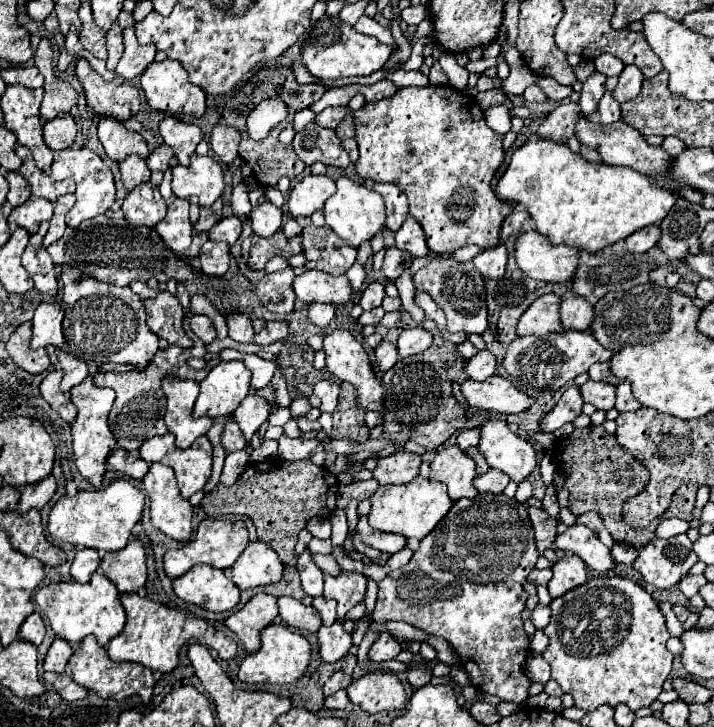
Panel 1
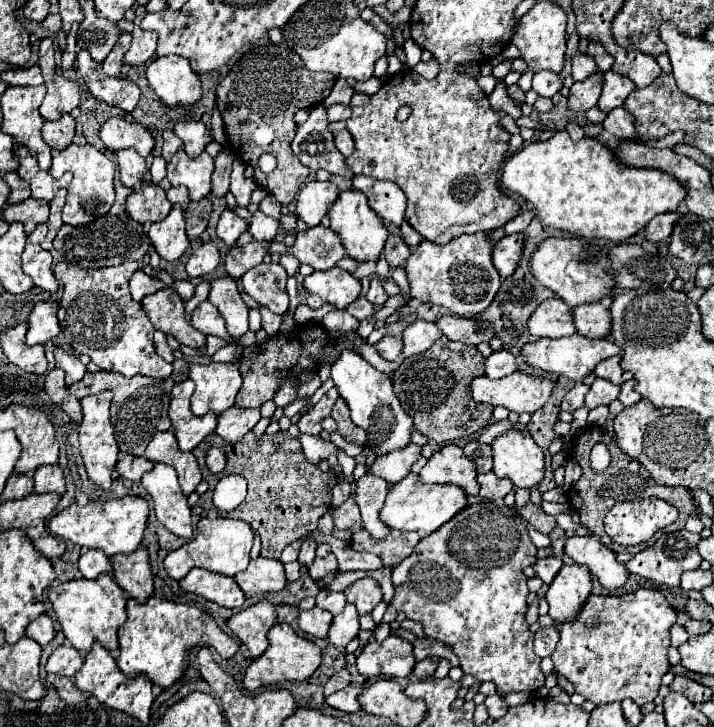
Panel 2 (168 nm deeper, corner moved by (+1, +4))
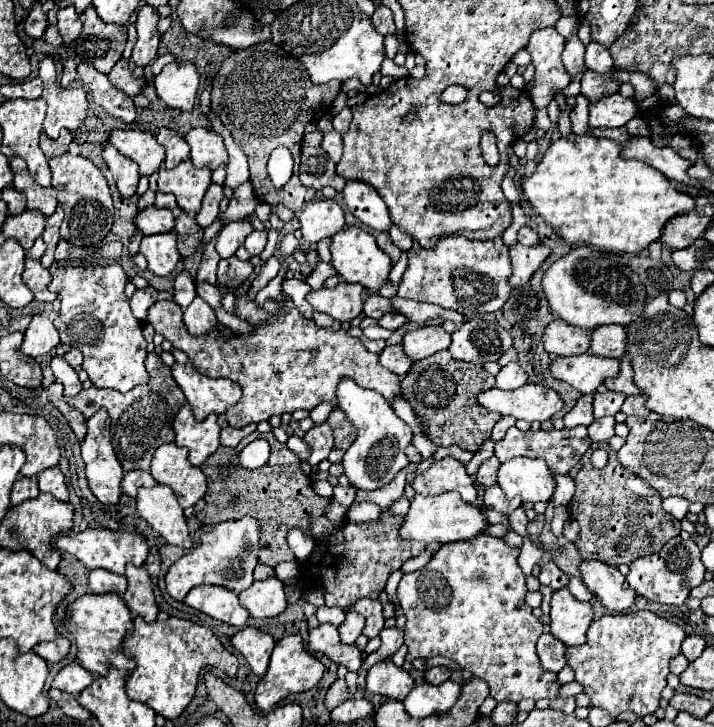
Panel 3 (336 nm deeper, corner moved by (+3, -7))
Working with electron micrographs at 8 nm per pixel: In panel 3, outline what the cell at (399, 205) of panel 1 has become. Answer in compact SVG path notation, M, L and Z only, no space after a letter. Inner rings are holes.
M348 181L344 187L344 201L352 215L356 215L372 231L390 231L394 225L390 211L378 191L362 181Z

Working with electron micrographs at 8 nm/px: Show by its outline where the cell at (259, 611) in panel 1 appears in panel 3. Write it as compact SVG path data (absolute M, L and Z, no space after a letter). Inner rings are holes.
M246 627L246 629L240 629L236 635L232 635L230 643L236 651L240 651L244 655L244 659L248 661L254 675L262 677L266 673L270 653L276 643L272 635L256 629L256 627Z

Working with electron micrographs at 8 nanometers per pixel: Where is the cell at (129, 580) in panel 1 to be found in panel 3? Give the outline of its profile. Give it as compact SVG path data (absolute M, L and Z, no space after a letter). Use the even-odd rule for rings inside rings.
M132 563L126 565L126 579L128 579L128 589L122 595L128 609L132 615L140 615L146 623L152 623L158 615L158 605L154 599L150 575L144 567L134 567Z

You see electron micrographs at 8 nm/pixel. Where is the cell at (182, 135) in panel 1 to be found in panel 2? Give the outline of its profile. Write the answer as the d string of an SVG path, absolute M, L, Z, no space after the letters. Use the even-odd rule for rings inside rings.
M186 120L186 122L178 122L174 126L174 134L184 142L184 152L190 158L196 158L204 152L206 144L212 142L212 136L208 132L208 128L204 130L202 122L196 120Z

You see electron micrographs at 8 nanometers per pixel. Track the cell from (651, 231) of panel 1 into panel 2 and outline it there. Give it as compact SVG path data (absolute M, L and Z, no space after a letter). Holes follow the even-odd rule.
M668 212L668 214L660 214L656 216L648 226L646 226L646 234L648 240L652 242L662 242L672 234L674 224L682 218L682 212Z

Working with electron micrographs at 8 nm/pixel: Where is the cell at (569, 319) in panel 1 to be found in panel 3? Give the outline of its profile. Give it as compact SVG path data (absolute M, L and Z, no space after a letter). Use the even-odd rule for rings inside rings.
M622 325L598 327L598 331L590 333L590 353L600 357L616 357L626 355L626 331Z

